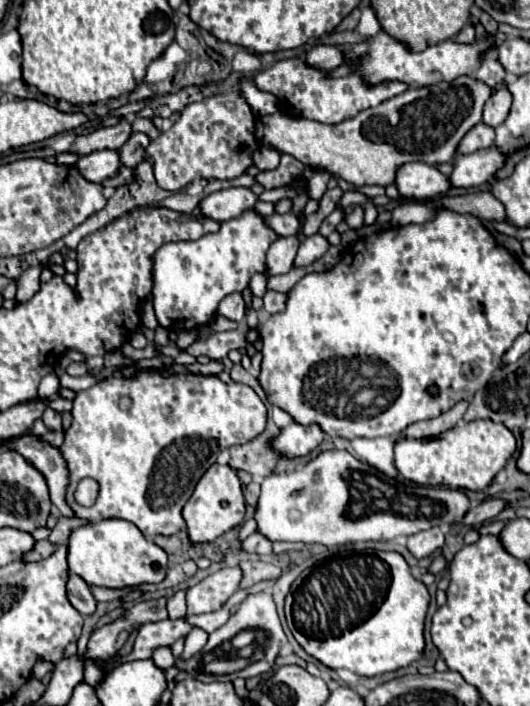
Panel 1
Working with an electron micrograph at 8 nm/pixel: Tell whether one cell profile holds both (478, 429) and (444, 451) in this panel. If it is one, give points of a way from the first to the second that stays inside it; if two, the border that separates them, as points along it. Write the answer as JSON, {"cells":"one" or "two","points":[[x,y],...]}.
{"cells":"one","points":[[461,440]]}

